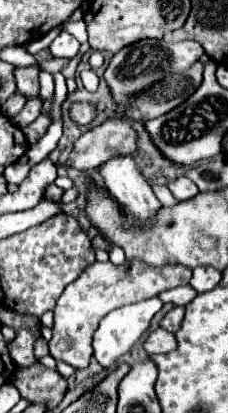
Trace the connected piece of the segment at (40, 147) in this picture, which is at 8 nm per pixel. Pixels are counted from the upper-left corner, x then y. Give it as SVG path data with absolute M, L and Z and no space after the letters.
M53 121L51 127L47 129L47 133L35 145L29 147L27 155L29 155L29 159L33 159L31 163L45 159L57 147L57 141L61 139L61 127L63 127L63 121Z

